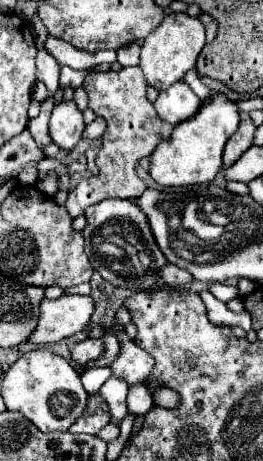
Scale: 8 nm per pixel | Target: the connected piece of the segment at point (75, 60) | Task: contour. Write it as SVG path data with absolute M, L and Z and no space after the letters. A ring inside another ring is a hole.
M53 35L47 37L45 49L47 49L47 53L51 53L55 57L59 67L69 65L73 69L91 69L91 67L97 67L101 63L115 63L117 61L117 53L115 51L85 53L85 51L75 49L71 43L67 43L63 39L57 39Z

